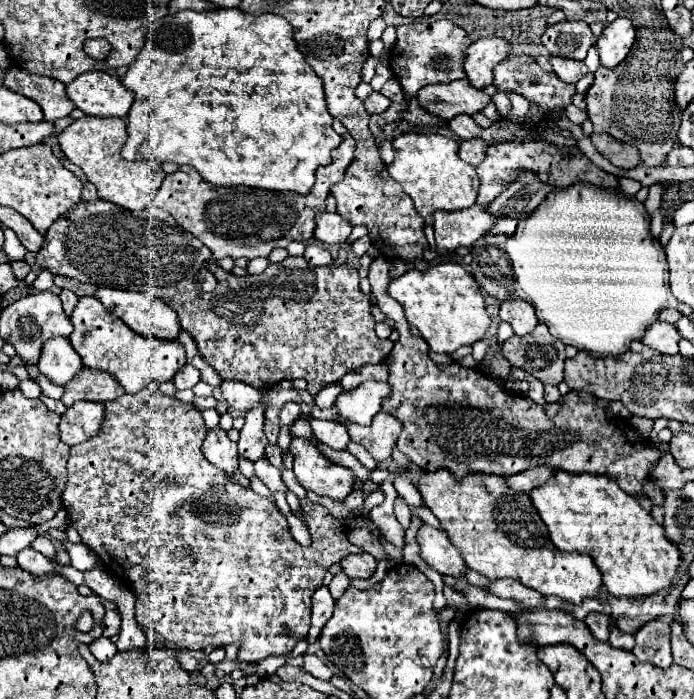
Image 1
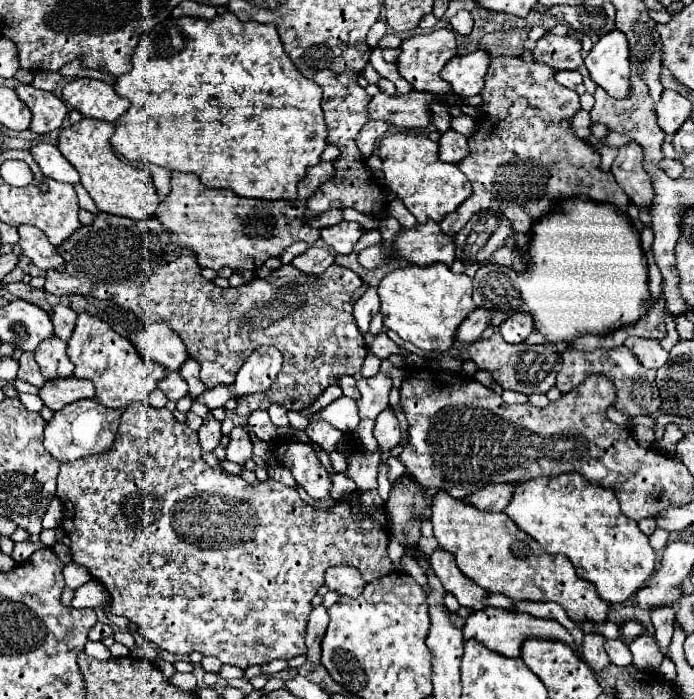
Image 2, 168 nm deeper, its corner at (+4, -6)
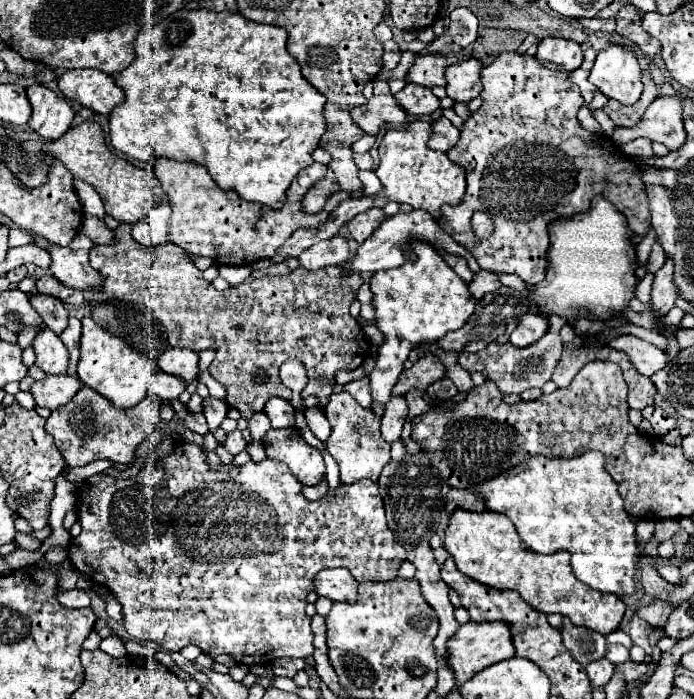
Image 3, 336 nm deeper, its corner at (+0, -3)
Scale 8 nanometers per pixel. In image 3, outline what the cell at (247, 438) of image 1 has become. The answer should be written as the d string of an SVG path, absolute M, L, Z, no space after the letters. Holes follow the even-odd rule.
M237 429L237 431L233 431L233 433L227 435L227 441L225 441L223 445L225 445L225 449L227 449L231 455L237 455L239 451L243 451L243 449L247 447L247 441L243 439L241 429Z

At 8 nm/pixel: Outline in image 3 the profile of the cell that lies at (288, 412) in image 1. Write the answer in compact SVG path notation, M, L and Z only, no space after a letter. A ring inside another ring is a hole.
M271 397L265 403L265 413L271 419L273 429L281 427L295 427L295 409L287 399L281 397Z

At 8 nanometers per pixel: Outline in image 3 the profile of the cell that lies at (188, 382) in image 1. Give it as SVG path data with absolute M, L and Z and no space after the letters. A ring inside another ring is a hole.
M159 371L155 375L155 381L151 385L151 391L159 397L159 399L165 399L165 401L173 401L173 399L179 399L179 395L185 391L187 383L175 375L167 375L163 371Z

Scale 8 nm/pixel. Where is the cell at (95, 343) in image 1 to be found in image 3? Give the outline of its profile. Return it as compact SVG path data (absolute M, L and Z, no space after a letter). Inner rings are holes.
M91 317L81 319L81 323L83 323L81 355L77 365L77 377L81 379L81 383L101 393L117 409L129 409L137 405L149 393L151 379L157 373L157 363L133 351L127 343L123 343L123 339L101 329Z

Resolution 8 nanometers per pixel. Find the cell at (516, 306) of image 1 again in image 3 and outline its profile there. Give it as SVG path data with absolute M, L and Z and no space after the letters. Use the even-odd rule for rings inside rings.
M525 313L523 317L519 317L519 323L511 333L511 343L515 347L523 347L523 345L527 347L537 339L541 339L545 331L547 331L547 319L543 319L543 315Z

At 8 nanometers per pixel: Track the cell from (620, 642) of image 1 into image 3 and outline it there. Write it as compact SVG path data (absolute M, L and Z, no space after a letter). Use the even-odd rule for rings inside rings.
M607 645L607 655L605 655L611 663L621 665L625 661L629 661L629 649L623 645Z

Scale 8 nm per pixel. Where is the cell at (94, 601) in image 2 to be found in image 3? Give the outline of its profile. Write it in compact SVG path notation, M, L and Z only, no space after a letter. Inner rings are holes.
M73 589L73 591L59 591L57 595L59 603L63 603L65 607L73 607L73 609L81 609L81 607L89 607L91 599L87 591L81 589Z

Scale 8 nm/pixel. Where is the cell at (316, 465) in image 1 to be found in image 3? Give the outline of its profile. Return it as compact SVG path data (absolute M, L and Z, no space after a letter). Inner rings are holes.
M295 427L271 429L265 437L265 453L269 459L285 463L303 485L317 487L325 479L321 453L311 447Z

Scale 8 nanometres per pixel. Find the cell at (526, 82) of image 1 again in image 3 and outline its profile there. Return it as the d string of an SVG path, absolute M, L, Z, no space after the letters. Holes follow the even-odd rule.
M501 53L495 61L481 71L481 99L483 105L469 115L461 127L461 141L447 153L453 163L461 165L467 173L467 191L463 203L455 207L443 207L439 225L467 251L475 261L489 271L505 271L519 275L527 285L535 285L545 279L545 253L549 247L547 225L555 219L573 217L587 211L589 201L595 195L609 199L625 217L629 227L637 235L645 235L651 223L647 195L643 181L639 179L639 169L633 173L633 163L621 149L617 149L607 135L595 135L581 127L577 121L577 111L583 107L581 91L569 81L565 71L547 69L537 63L531 55ZM475 211L485 211L497 223L499 229L485 241L477 241L471 231L471 215Z

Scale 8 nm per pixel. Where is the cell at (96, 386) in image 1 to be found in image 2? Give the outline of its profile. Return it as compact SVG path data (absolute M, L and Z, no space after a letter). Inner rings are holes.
M57 378L57 380L51 380L51 382L45 382L41 388L39 388L39 398L43 400L43 404L57 412L59 408L75 402L75 400L81 400L81 398L95 398L95 388L89 380L79 380L79 378Z

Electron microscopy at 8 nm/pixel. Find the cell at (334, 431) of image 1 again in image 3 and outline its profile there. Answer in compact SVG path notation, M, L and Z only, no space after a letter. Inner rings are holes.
M313 407L313 409L305 409L305 421L309 425L309 429L313 431L313 435L321 441L327 441L331 435L331 425L327 421L327 417L323 415L323 409Z

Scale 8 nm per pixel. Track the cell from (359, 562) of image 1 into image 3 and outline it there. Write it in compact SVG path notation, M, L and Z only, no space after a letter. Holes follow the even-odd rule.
M345 567L339 569L323 569L315 575L315 591L321 597L329 597L331 601L347 601L355 603L357 599L357 581L351 577L351 571Z

